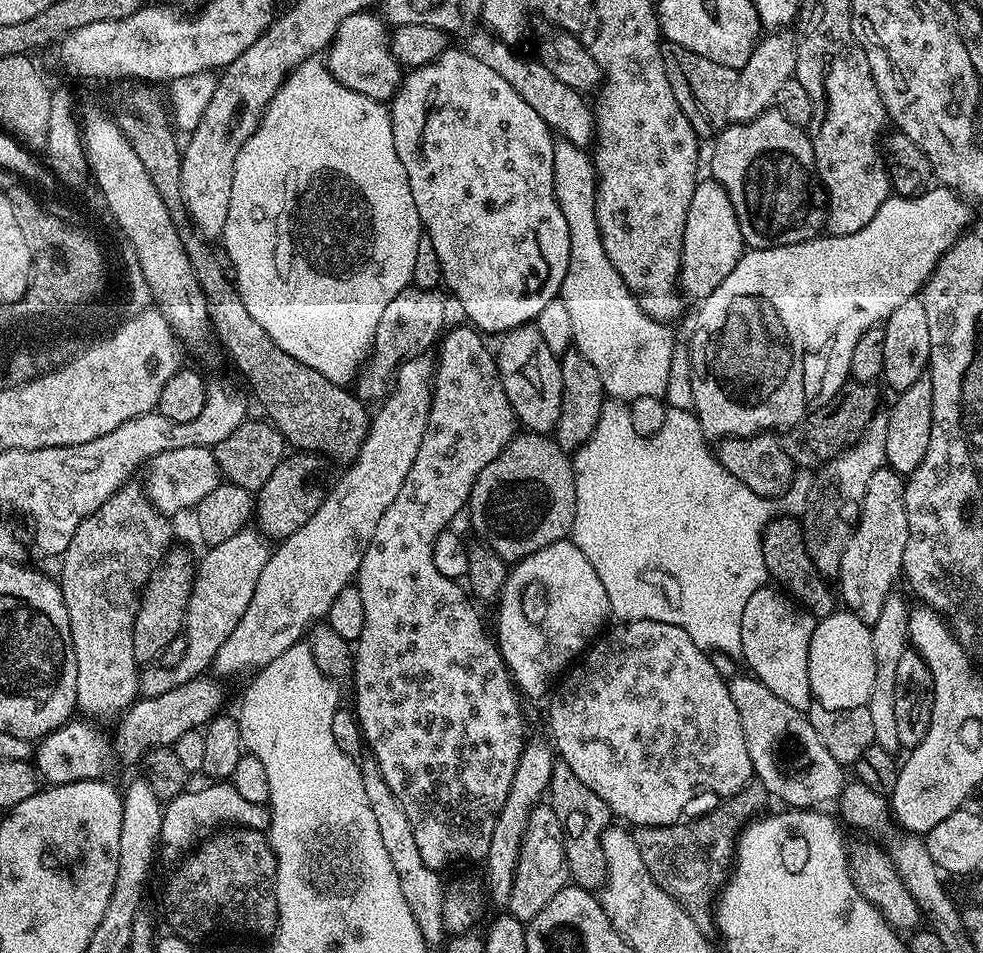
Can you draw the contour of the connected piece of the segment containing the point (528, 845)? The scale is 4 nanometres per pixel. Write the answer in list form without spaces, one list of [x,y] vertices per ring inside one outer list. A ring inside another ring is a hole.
[[[541,802],[536,805],[526,822],[526,834],[522,838],[518,854],[518,870],[514,874],[514,886],[510,890],[510,898],[506,905],[507,915],[521,922],[532,920],[542,910],[542,906],[546,906],[546,902],[550,902],[550,898],[558,894],[558,890],[566,887],[569,880],[558,814],[554,814],[551,804]]]

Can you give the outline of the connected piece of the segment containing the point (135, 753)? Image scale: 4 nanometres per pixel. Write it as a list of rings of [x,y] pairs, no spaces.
[[[201,674],[182,686],[174,686],[174,690],[166,690],[166,694],[146,696],[129,706],[115,725],[116,752],[121,762],[132,764],[135,760],[136,763],[143,761],[151,748],[172,748],[182,734],[203,729],[208,721],[216,717],[221,711],[224,692],[215,684],[217,681],[209,676]]]

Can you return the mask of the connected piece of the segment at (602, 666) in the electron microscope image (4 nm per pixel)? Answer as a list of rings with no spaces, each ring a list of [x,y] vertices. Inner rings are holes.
[[[625,620],[615,626],[617,628],[609,627],[583,653],[579,663],[559,681],[560,689],[558,689],[558,684],[555,691],[551,693],[553,696],[552,701],[548,704],[548,728],[552,731],[550,740],[559,759],[564,760],[566,766],[570,766],[570,770],[574,770],[575,776],[585,786],[590,786],[590,790],[594,790],[594,794],[598,794],[598,798],[602,798],[602,802],[606,802],[609,813],[613,817],[621,816],[625,820],[621,821],[628,826],[645,828],[646,826],[666,826],[677,823],[685,815],[684,807],[699,792],[713,792],[716,798],[727,798],[738,794],[738,790],[745,788],[754,776],[750,751],[746,750],[746,738],[742,734],[742,718],[738,714],[738,706],[734,706],[734,698],[730,698],[728,681],[721,678],[718,670],[714,670],[712,656],[705,649],[698,647],[694,638],[690,638],[690,634],[686,634],[686,630],[682,630],[678,626],[670,626],[666,622]]]

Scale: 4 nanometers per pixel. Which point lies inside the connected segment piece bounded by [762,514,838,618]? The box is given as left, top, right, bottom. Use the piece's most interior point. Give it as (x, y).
(784, 550)

